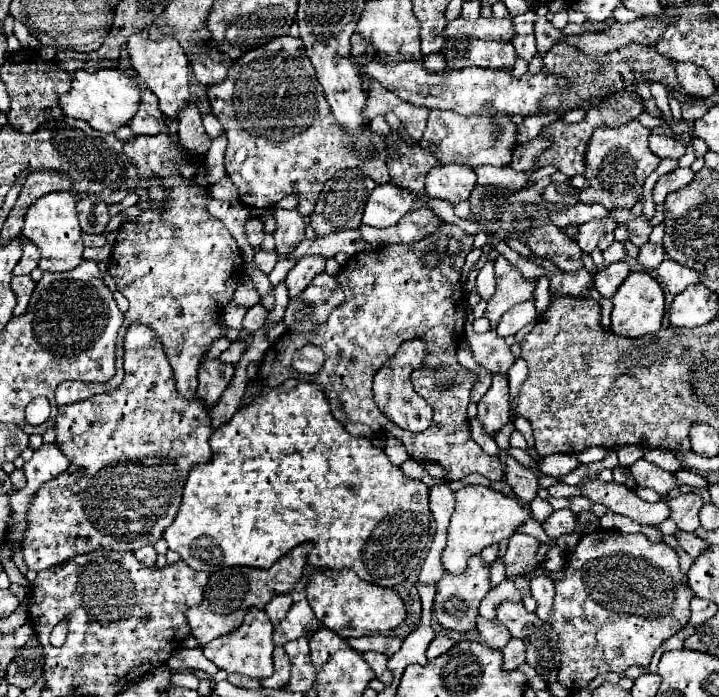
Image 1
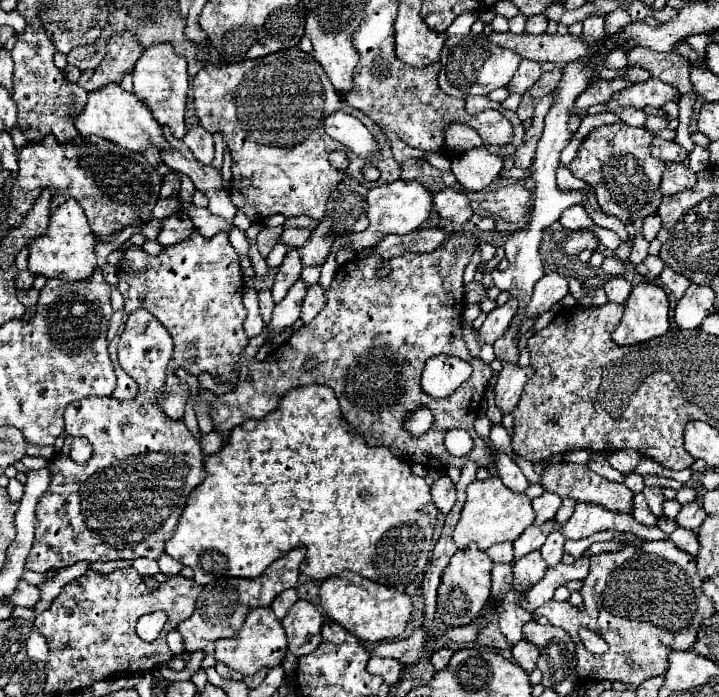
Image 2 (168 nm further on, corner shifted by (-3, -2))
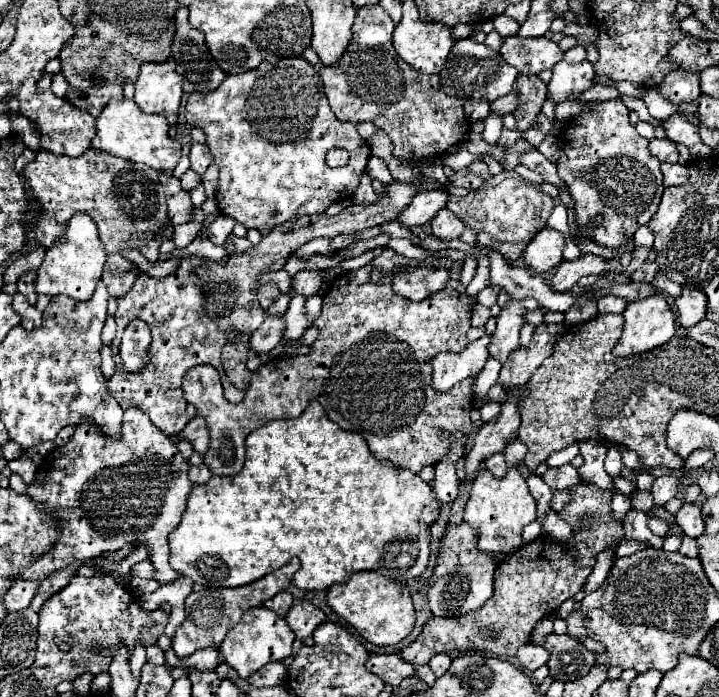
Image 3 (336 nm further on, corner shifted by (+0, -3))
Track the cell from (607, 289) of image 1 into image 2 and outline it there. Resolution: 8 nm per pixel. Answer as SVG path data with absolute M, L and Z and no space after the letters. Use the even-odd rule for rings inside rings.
M623 275L611 277L611 279L605 283L603 291L607 293L607 299L609 299L611 303L625 303L627 297L629 297L629 293L631 293L631 281L625 279Z

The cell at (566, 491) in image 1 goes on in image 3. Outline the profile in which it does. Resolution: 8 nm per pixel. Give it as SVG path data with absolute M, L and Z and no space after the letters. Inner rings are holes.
M490 400L490 402L486 402L486 404L480 408L480 412L482 412L482 422L490 422L492 418L498 416L500 404L498 404L496 400Z

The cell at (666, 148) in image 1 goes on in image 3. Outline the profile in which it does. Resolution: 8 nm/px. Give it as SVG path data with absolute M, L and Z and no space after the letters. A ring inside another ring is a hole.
M652 138L648 144L648 150L652 152L652 156L656 156L660 162L678 162L678 150L676 144L670 142L668 138Z

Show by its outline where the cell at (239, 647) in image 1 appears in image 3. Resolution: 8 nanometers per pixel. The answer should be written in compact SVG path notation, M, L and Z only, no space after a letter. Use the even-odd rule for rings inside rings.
M258 606L250 608L246 614L242 614L242 620L228 632L224 638L220 650L226 658L226 662L242 676L248 678L256 670L260 670L268 662L282 662L284 658L290 656L292 652L292 642L294 642L294 632L288 628L286 620L276 616L276 612L270 612L270 608Z

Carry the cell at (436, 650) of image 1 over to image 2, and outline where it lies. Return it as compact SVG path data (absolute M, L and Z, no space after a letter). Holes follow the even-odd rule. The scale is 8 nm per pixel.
M443 647L443 649L439 649L439 651L435 651L435 653L431 655L431 663L435 665L435 669L437 669L437 671L441 671L441 669L445 669L445 667L447 667L447 663L449 663L451 655L453 655L453 651L451 651L449 647Z

